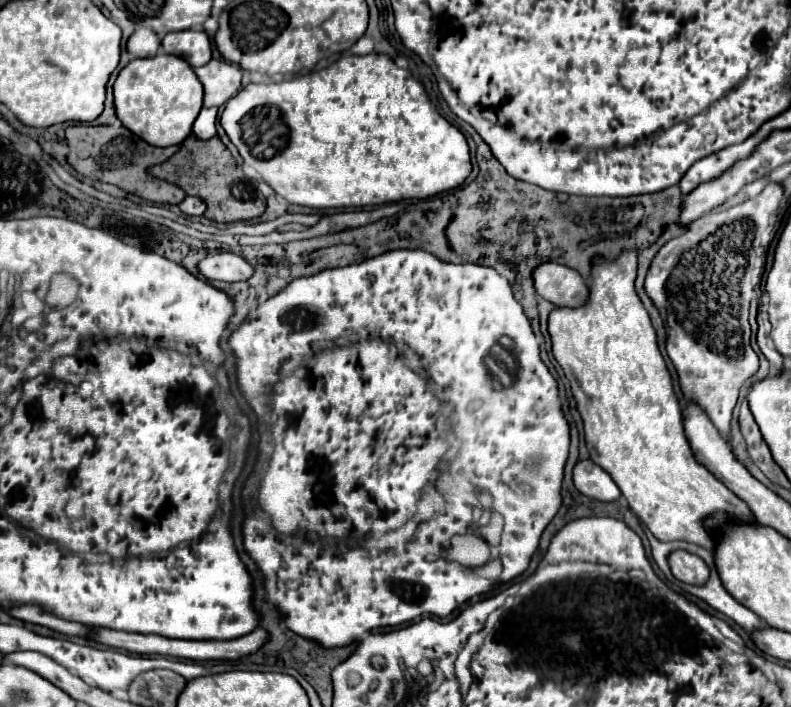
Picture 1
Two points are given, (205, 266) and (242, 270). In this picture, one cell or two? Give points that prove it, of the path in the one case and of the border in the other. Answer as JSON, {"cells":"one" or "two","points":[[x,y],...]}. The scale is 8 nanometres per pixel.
{"cells":"one","points":[[222,272],[243,268]]}

